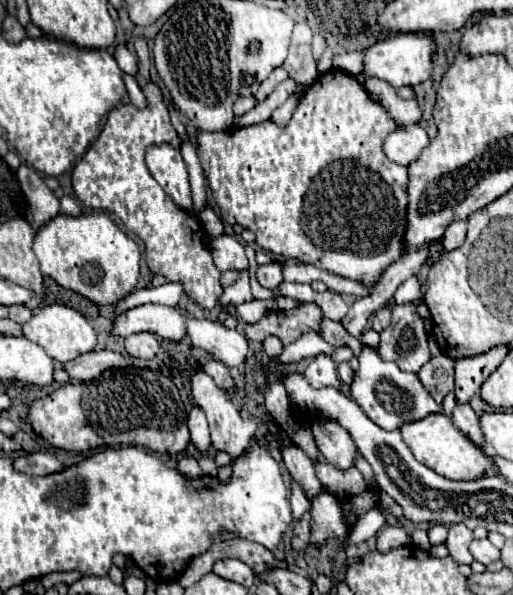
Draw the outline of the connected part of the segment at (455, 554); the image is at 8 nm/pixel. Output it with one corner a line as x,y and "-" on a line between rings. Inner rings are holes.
452,523
448,527
448,541
446,541
446,547
450,551
450,557
456,561
456,563
466,563
470,565
474,559
468,551
468,545
470,541
474,539
472,537
472,529
468,529
464,523

